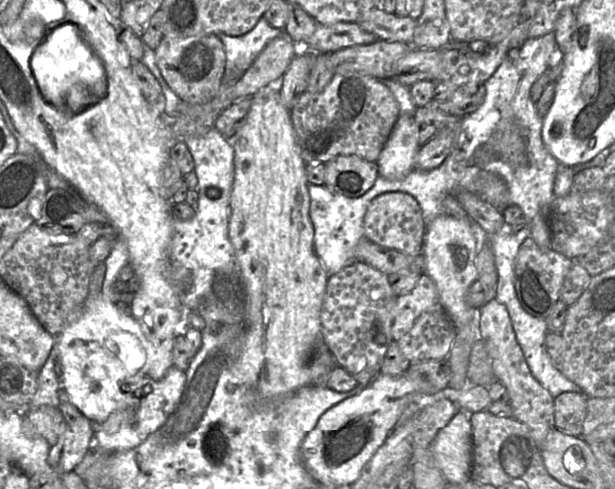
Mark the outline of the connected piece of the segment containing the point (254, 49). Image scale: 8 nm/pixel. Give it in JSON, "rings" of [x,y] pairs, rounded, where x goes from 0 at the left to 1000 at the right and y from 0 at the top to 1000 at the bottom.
{"rings":[[[424,35],[413,57],[393,74],[353,74],[363,88],[367,110],[361,172],[380,174],[408,137],[433,92],[460,65],[462,59],[442,55]]]}

